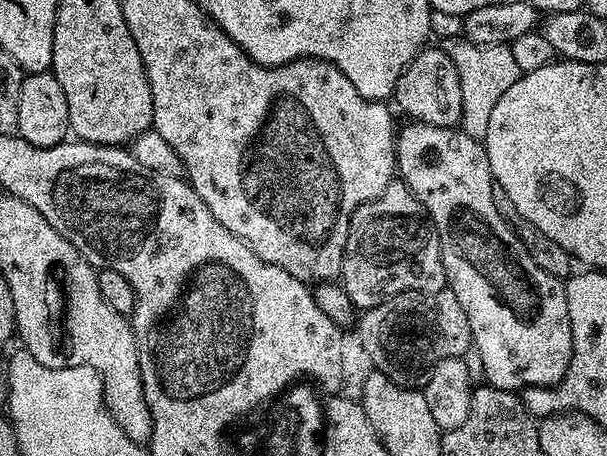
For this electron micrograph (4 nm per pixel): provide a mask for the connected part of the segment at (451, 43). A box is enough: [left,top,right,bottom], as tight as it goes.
[444,37,520,140]

